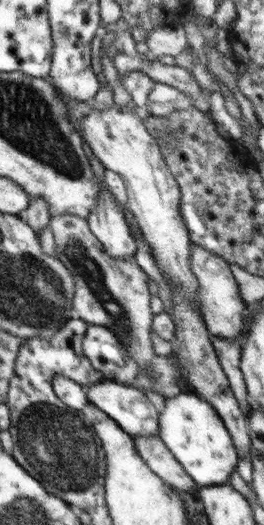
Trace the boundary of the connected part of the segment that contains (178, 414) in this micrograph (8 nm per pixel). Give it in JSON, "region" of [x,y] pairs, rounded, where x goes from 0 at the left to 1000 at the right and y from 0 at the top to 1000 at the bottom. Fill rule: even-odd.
{"region":[[[701,743],[659,756],[629,756],[625,775],[602,785],[598,829],[742,924],[765,928],[867,922],[871,903],[898,893],[902,861],[894,861],[879,830],[830,787],[780,762]]]}

